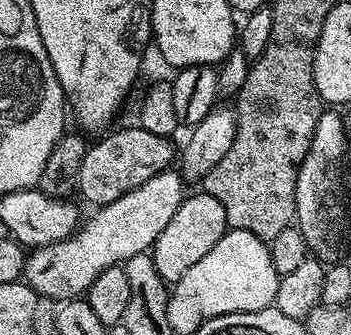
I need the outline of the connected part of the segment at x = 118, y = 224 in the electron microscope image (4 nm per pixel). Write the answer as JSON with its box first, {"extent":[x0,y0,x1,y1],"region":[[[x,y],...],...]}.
{"extent":[24,169,184,301],"region":[[[167,169],[156,173],[156,177],[152,177],[152,181],[144,181],[144,185],[132,189],[132,193],[124,193],[124,197],[116,197],[116,201],[101,204],[95,210],[98,212],[87,223],[85,220],[78,230],[69,235],[67,239],[61,239],[52,245],[35,247],[29,252],[24,272],[25,282],[29,283],[31,289],[43,300],[65,301],[85,296],[92,281],[96,281],[96,277],[100,277],[100,273],[104,273],[104,269],[125,264],[128,257],[136,257],[136,253],[147,253],[153,248],[156,237],[160,237],[160,233],[164,233],[168,221],[172,221],[176,209],[180,209],[184,198],[182,186],[184,186],[184,180],[181,174],[177,170]]]}

